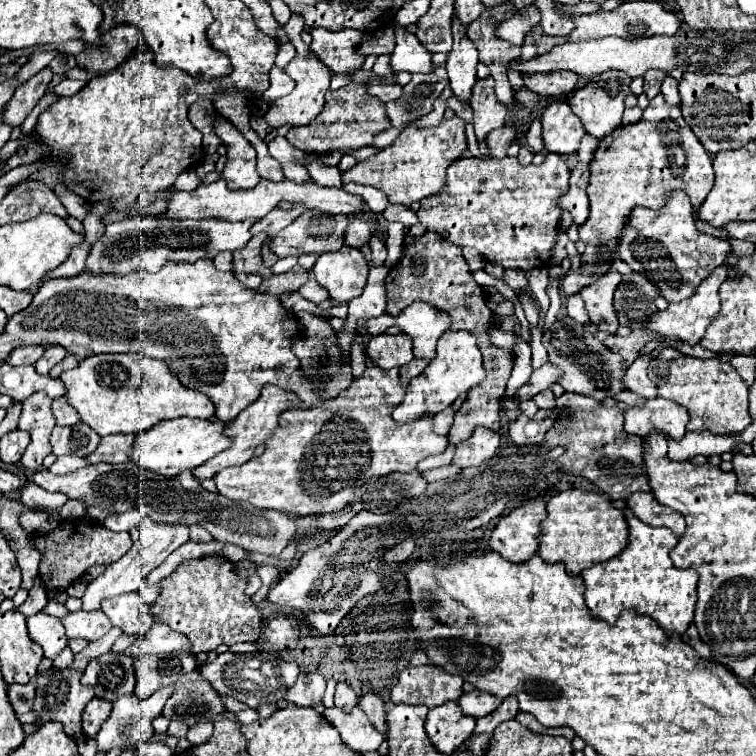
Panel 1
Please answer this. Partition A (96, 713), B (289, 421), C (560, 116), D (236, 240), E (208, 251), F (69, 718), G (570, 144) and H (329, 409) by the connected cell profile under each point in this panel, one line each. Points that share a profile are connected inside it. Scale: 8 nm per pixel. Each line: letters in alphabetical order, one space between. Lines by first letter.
A
B H
C G
D E
F

